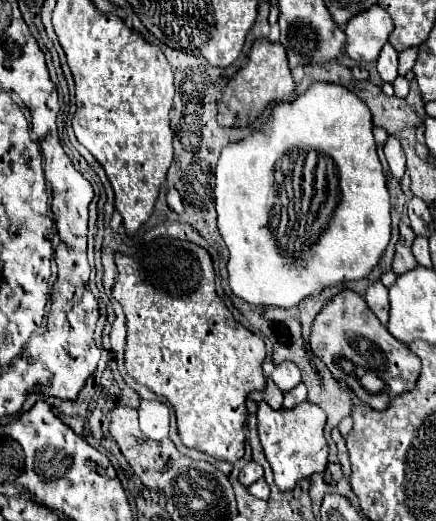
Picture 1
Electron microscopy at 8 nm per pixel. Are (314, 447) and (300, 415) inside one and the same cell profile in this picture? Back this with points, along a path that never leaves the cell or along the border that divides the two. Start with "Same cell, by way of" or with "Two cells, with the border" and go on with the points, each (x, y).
Same cell, by way of (313, 425)

